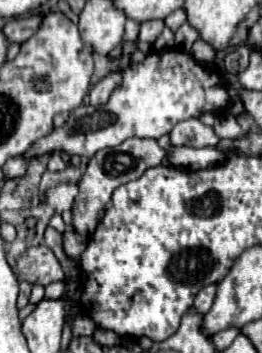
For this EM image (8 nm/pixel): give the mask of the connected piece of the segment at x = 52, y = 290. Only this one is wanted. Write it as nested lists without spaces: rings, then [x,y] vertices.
[[[58,281],[55,283],[51,283],[47,287],[45,287],[45,299],[58,299],[60,298],[66,289],[66,285],[64,281]]]

